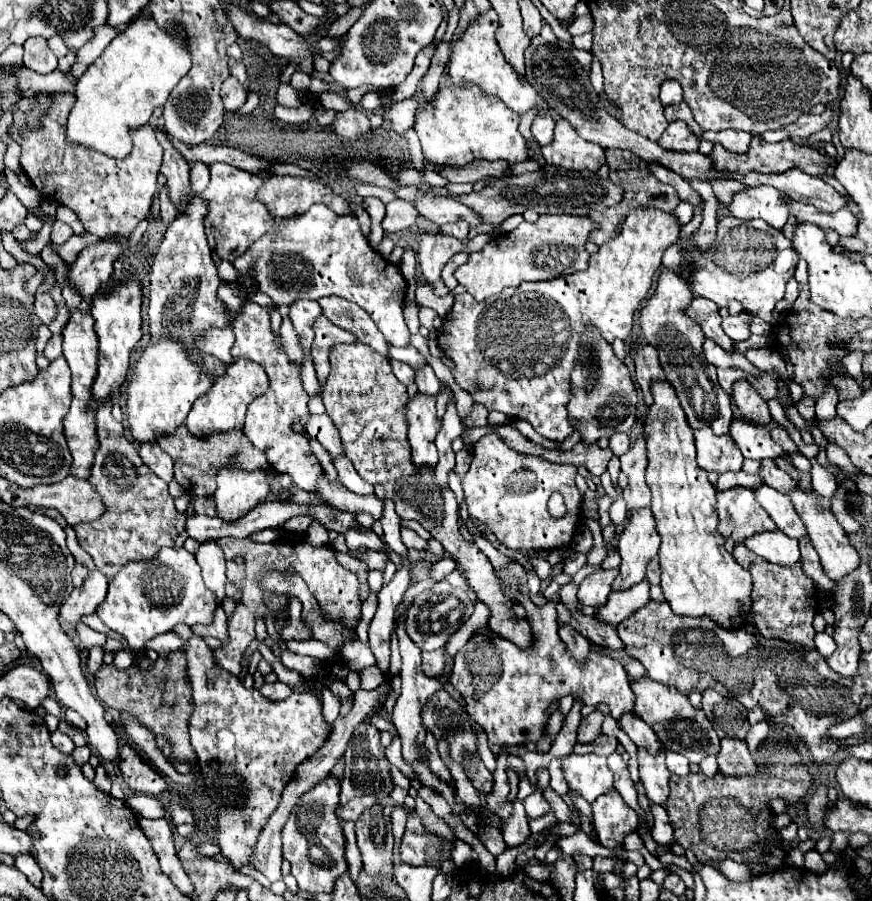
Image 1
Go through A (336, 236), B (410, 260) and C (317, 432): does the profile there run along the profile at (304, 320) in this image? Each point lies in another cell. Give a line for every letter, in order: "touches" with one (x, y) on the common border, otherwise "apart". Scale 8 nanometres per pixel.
A: touches (303, 299)
B: apart
C: apart

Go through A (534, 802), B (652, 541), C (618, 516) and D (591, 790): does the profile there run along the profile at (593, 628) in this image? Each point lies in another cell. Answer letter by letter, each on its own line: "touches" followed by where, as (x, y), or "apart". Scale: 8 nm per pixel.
A: apart
B: apart
C: apart
D: apart

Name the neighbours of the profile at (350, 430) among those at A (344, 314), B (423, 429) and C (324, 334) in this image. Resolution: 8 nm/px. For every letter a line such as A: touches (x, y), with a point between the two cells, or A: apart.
A: touches (374, 350)
B: touches (408, 441)
C: touches (329, 358)

